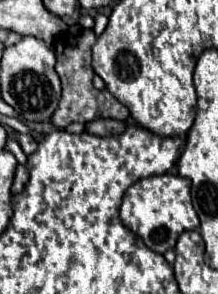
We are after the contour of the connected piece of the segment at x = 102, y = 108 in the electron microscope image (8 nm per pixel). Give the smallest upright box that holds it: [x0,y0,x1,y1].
[53,29,129,129]

